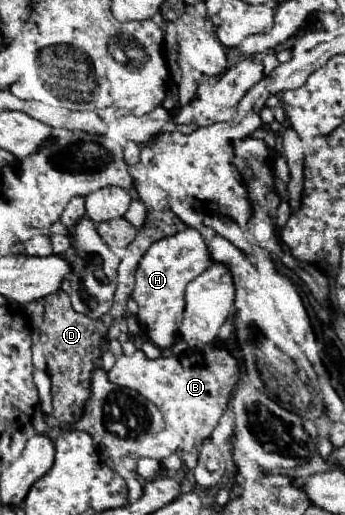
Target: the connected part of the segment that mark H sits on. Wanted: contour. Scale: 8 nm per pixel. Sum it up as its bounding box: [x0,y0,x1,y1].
[132,228,210,348]

